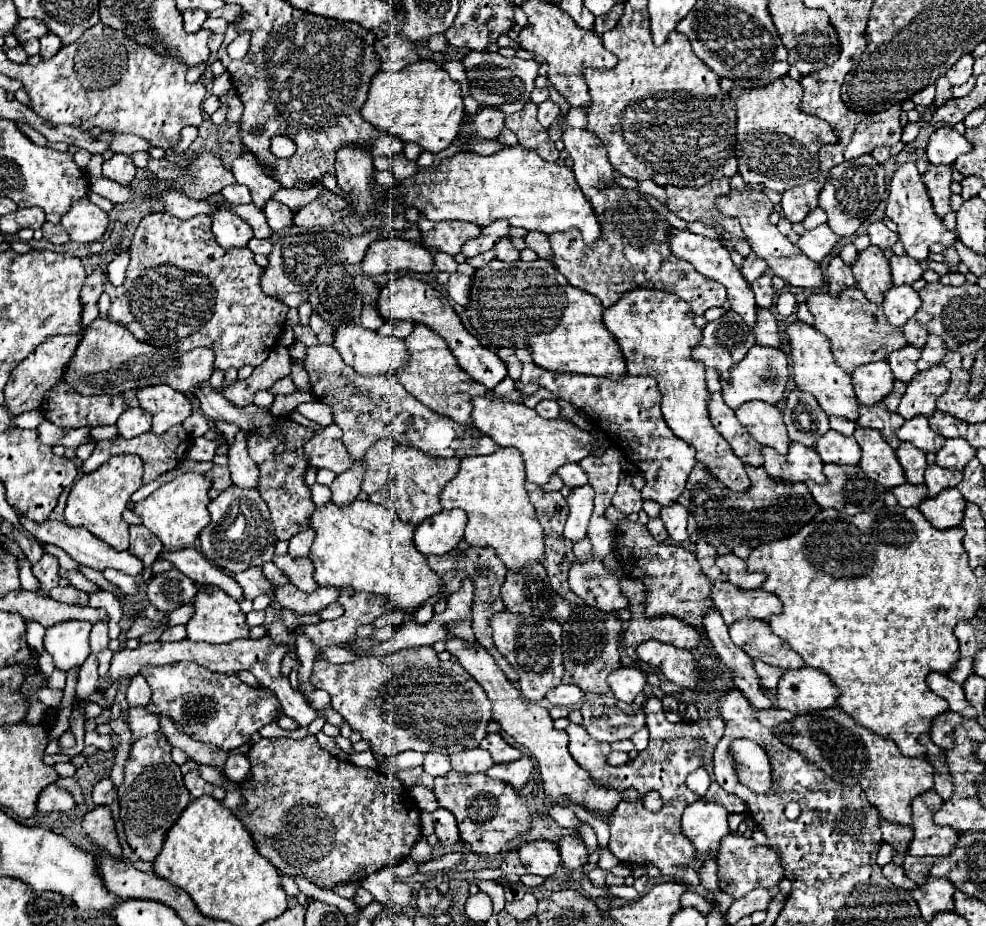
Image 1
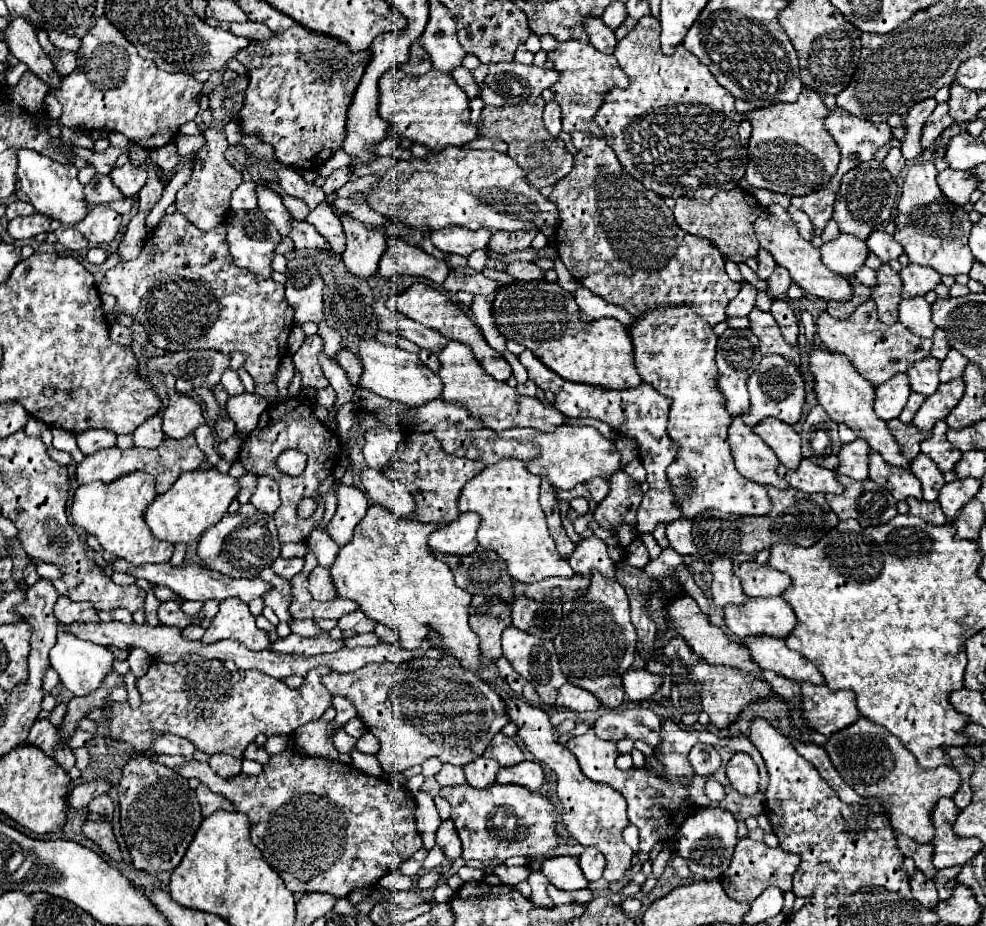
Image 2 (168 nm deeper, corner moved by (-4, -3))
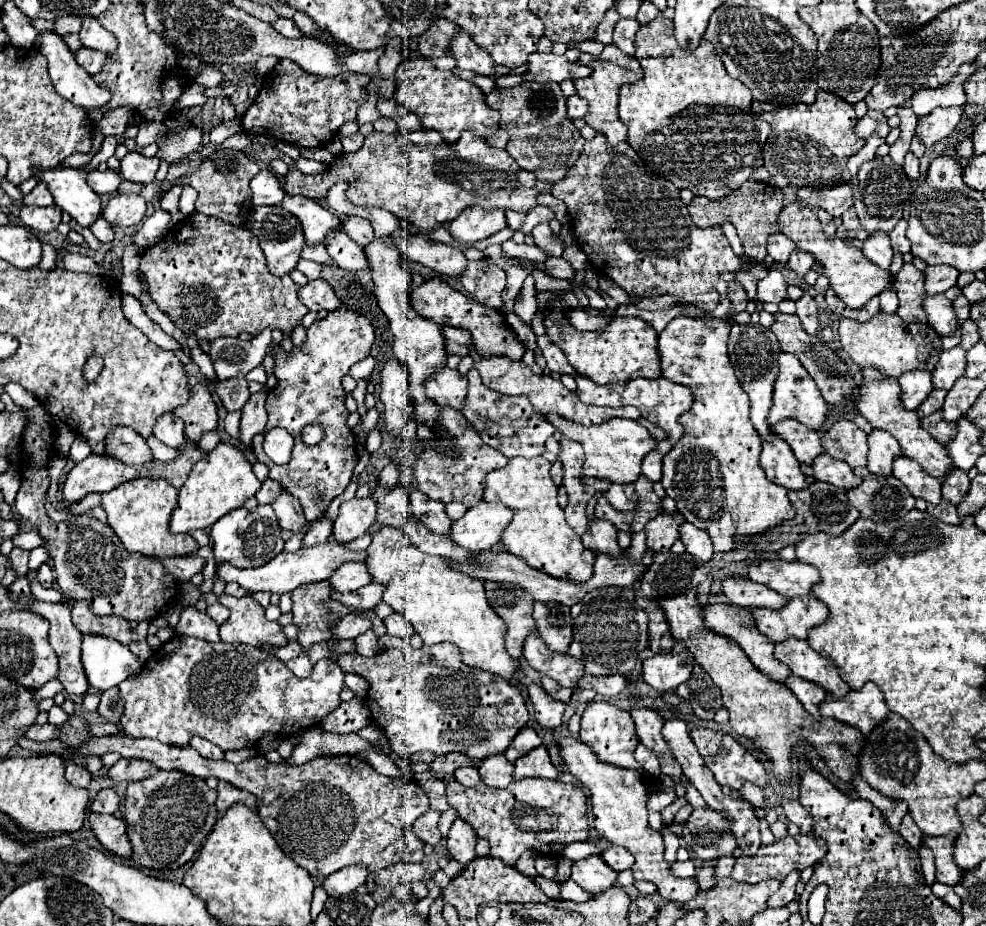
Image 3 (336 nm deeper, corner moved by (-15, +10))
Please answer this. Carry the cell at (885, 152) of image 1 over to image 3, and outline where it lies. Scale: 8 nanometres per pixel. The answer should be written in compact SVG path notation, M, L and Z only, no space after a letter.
M909 151L905 155L905 163L903 163L905 173L909 175L909 179L919 179L919 159Z

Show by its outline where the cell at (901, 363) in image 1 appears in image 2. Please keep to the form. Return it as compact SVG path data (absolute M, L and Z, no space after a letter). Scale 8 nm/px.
M926 358L926 360L916 362L908 370L908 378L910 378L912 390L920 392L924 396L934 394L938 390L938 386L940 386L938 370L940 370L940 362L936 358Z

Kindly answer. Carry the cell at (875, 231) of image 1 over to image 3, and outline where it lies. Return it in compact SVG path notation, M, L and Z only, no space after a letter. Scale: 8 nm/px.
M899 219L899 223L895 225L895 229L889 233L889 237L891 237L891 245L893 245L893 251L907 253L907 251L911 249L911 243L909 243L909 239L905 237L905 231L907 231L907 221L905 221L905 219Z

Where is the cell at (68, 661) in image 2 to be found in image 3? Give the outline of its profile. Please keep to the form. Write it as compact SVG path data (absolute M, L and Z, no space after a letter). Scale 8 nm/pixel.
M83 635L81 639L81 663L89 685L107 691L129 677L131 671L139 671L141 663L123 643L103 635Z

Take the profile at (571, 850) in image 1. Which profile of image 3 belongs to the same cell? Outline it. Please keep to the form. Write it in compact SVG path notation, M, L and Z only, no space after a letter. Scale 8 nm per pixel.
M611 845L609 849L605 849L605 851L601 853L601 859L603 859L611 869L615 869L615 871L625 871L625 869L629 869L629 867L633 865L633 861L635 861L635 859L631 859L631 853L627 853L627 849L615 847L615 845Z

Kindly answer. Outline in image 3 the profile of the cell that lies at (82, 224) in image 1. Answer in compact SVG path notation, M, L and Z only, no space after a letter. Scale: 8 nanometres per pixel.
M113 193L103 209L103 219L113 227L131 227L143 219L145 207L147 203L141 195Z

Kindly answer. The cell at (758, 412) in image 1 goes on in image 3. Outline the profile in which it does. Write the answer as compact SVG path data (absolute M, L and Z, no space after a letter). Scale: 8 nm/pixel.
M783 419L779 423L773 425L773 431L779 433L787 443L789 447L793 449L795 457L799 459L799 463L811 463L819 453L823 453L823 447L821 447L821 439L819 439L819 433L801 425L799 421L795 419Z

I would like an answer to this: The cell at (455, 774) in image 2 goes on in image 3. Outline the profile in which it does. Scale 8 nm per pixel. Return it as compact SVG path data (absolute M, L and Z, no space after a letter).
M473 765L459 767L459 769L455 771L455 779L457 779L461 785L465 785L465 787L475 787L475 785L479 785L479 781L481 781L481 777L479 777L479 773L477 773L477 767L473 767Z

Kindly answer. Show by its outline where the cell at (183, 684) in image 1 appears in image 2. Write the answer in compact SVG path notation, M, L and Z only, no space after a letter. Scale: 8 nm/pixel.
M188 654L174 664L154 660L148 672L136 682L142 704L134 710L128 702L120 702L120 708L114 708L112 702L106 728L110 738L122 738L142 752L150 750L156 736L176 734L190 740L208 756L224 752L242 758L244 750L258 734L290 736L296 728L318 720L324 714L332 704L332 694L320 682L326 672L326 666L310 670L304 684L292 690L282 680L264 672L228 672L224 662L200 658L196 654Z

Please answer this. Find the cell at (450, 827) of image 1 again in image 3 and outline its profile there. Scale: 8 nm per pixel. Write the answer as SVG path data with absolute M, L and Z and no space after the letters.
M457 817L453 821L453 827L451 827L449 839L447 839L447 849L449 849L451 859L467 865L469 861L475 859L475 843L477 843L477 837L475 837L475 831L471 829L471 825L467 825L467 821Z

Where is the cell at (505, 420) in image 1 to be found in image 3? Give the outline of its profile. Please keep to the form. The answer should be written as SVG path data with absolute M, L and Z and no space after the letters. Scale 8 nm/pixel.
M611 417L599 425L581 427L569 423L569 429L563 429L567 437L573 437L573 441L579 441L585 451L585 463L583 463L583 475L585 477L603 477L611 483L633 483L641 475L641 459L651 449L655 449L655 441L649 435L649 431L639 425L633 419L621 419Z

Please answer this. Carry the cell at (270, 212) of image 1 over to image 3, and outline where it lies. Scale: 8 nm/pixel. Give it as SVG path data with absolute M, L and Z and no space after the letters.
M335 229L331 235L327 235L325 239L325 249L327 253L331 255L331 259L343 267L343 269L351 269L351 271L357 271L357 269L363 269L367 267L367 259L365 259L365 253L363 253L363 247L353 243L343 231Z

